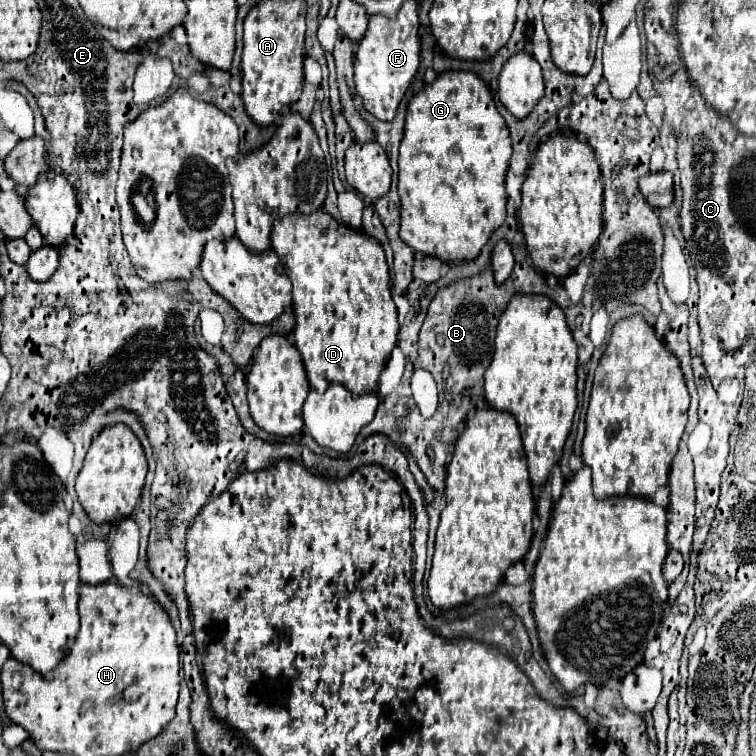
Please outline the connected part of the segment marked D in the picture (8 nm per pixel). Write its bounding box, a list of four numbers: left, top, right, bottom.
[271,210,399,396]

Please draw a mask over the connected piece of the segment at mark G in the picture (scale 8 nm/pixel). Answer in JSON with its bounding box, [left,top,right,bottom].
[399,72,511,262]

